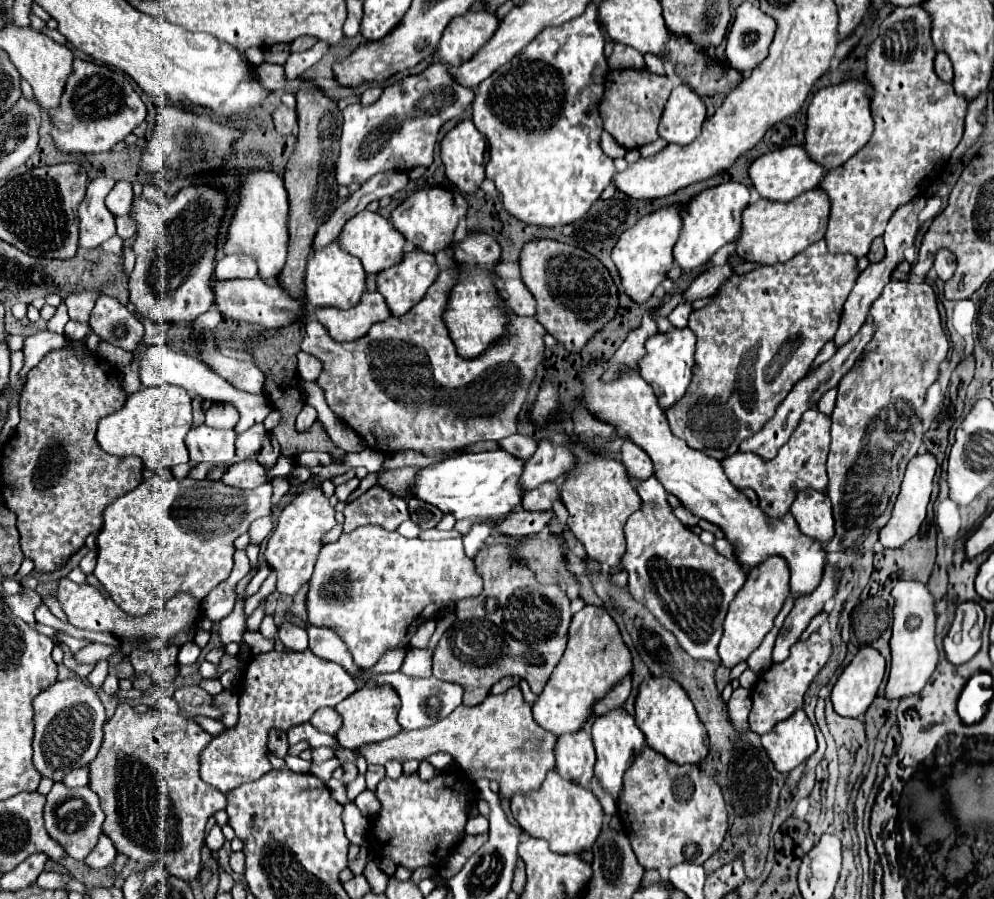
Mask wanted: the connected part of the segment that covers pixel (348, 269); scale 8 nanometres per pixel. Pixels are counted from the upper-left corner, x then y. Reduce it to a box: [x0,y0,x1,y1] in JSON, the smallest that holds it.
[304,241,366,309]

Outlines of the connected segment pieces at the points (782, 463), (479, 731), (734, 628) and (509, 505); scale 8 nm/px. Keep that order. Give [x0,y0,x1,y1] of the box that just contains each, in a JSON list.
[[722,409,830,517],[356,687,556,799],[718,557,790,669],[410,451,522,519]]

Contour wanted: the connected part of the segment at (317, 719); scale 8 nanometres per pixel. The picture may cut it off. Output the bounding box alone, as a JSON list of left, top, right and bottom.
[310,707,342,735]

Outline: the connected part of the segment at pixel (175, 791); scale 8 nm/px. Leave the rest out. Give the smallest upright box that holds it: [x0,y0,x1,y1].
[90,703,226,881]

